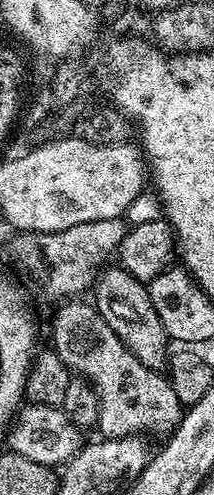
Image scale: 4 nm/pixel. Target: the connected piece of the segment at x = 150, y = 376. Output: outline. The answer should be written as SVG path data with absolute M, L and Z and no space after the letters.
M68 299L56 313L52 321L51 348L62 359L73 374L79 375L96 392L98 411L98 429L104 437L127 437L137 431L157 425L160 429L171 431L180 424L182 406L178 395L174 395L174 387L169 383L163 372L151 369L142 364L141 361L125 347L124 341L113 331L110 323L102 319L100 312L96 310L95 304L84 302L84 299Z

